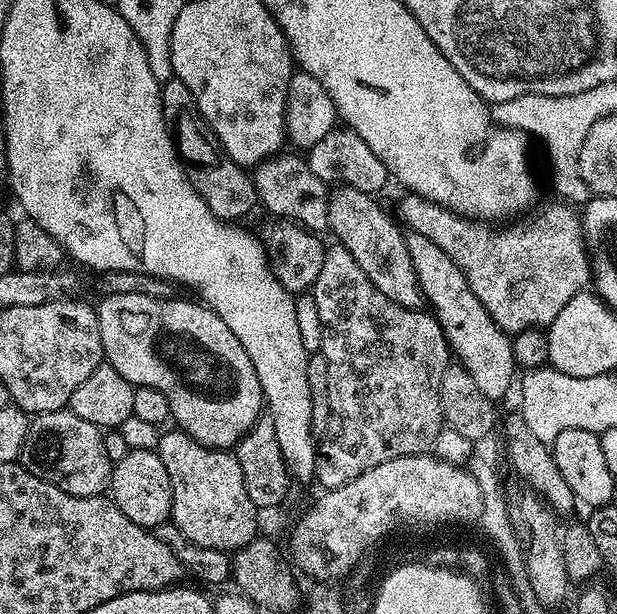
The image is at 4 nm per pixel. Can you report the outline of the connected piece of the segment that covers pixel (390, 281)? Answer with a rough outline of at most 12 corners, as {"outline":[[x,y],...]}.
{"outline":[[336,188],[330,236],[406,309],[425,298],[400,222],[370,193]]}

